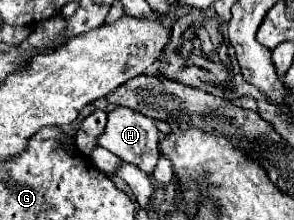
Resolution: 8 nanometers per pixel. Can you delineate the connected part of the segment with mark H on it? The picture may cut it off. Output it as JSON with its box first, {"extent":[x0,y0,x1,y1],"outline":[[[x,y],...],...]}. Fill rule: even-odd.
{"extent":[97,106,161,172],"outline":[[[117,106],[107,114],[107,126],[105,130],[99,134],[97,144],[111,150],[115,156],[123,158],[125,162],[131,162],[135,166],[139,166],[143,172],[153,172],[159,160],[159,138],[161,132],[155,126],[155,120],[131,110],[131,108],[123,108]]]}

